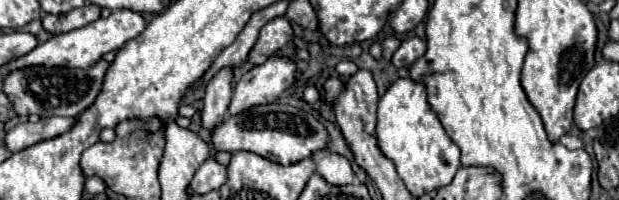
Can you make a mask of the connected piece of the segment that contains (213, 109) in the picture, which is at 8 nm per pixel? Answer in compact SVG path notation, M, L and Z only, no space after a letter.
M229 67L221 69L205 87L205 107L201 113L203 127L211 131L215 123L221 123L227 117L227 107L231 101L231 79L233 71Z

